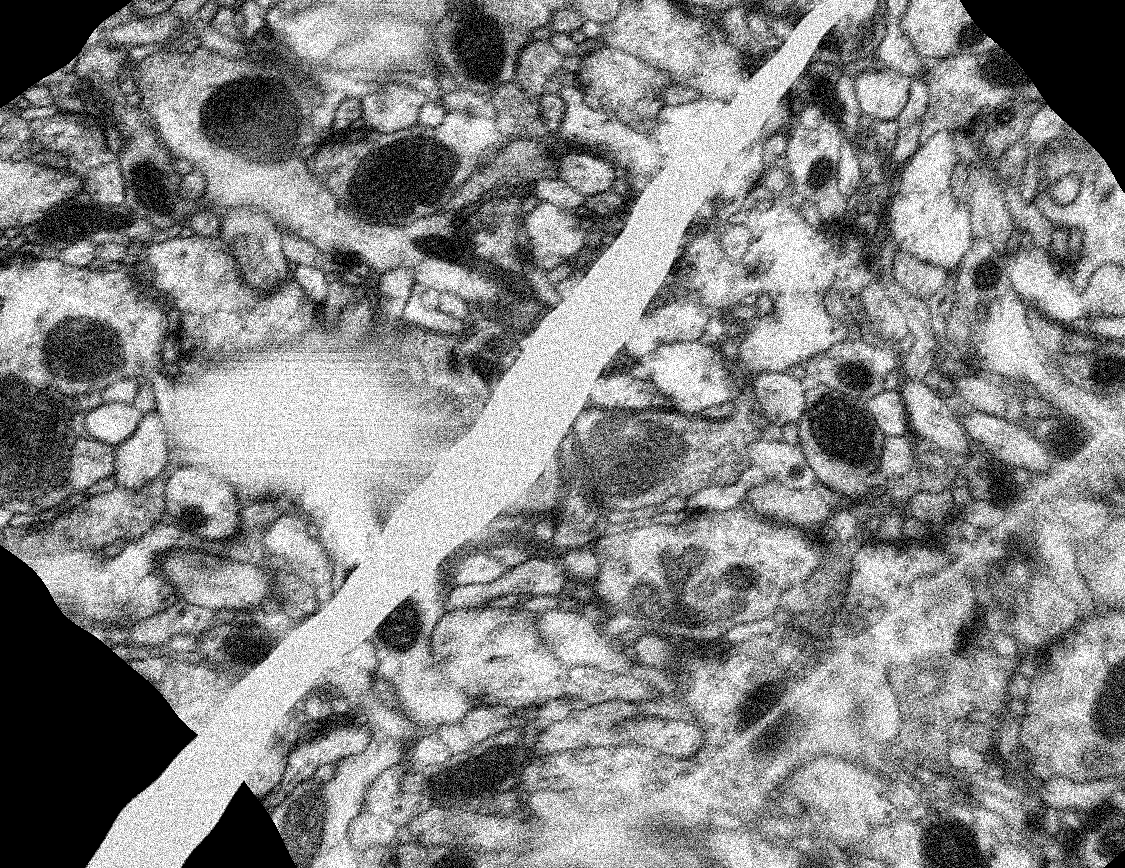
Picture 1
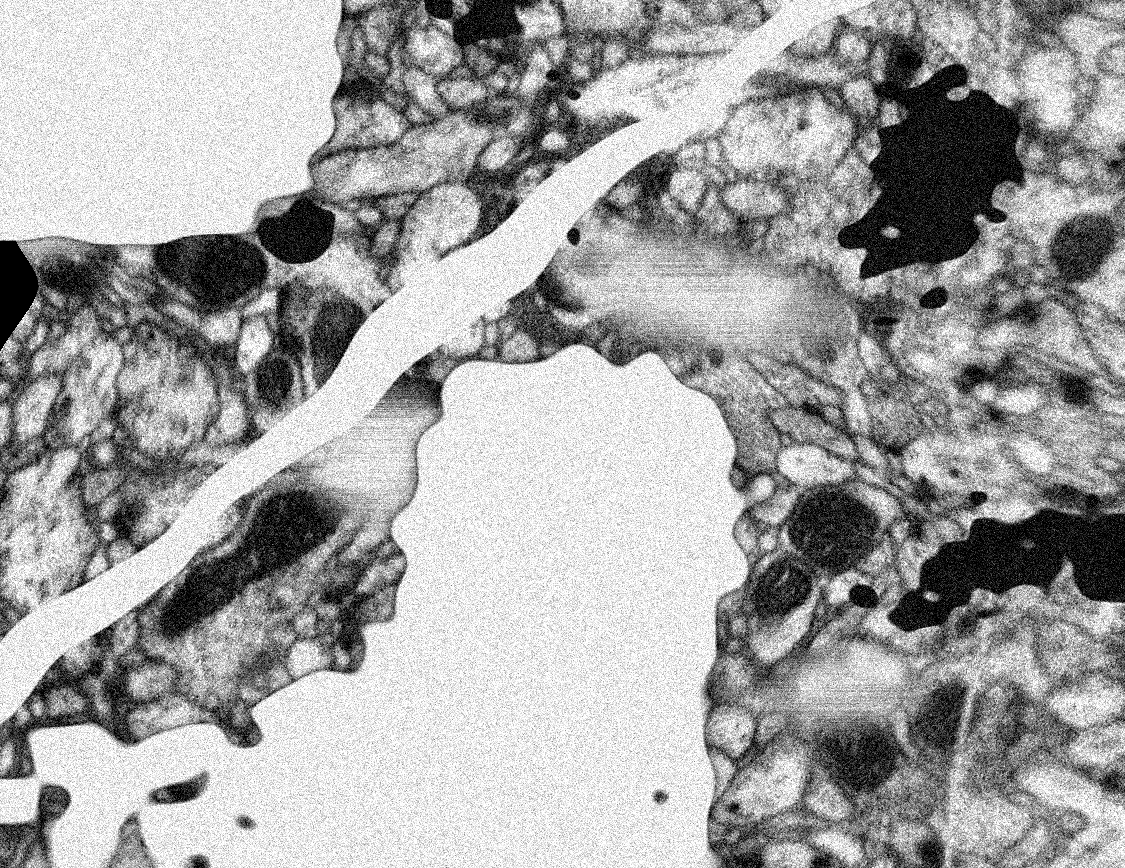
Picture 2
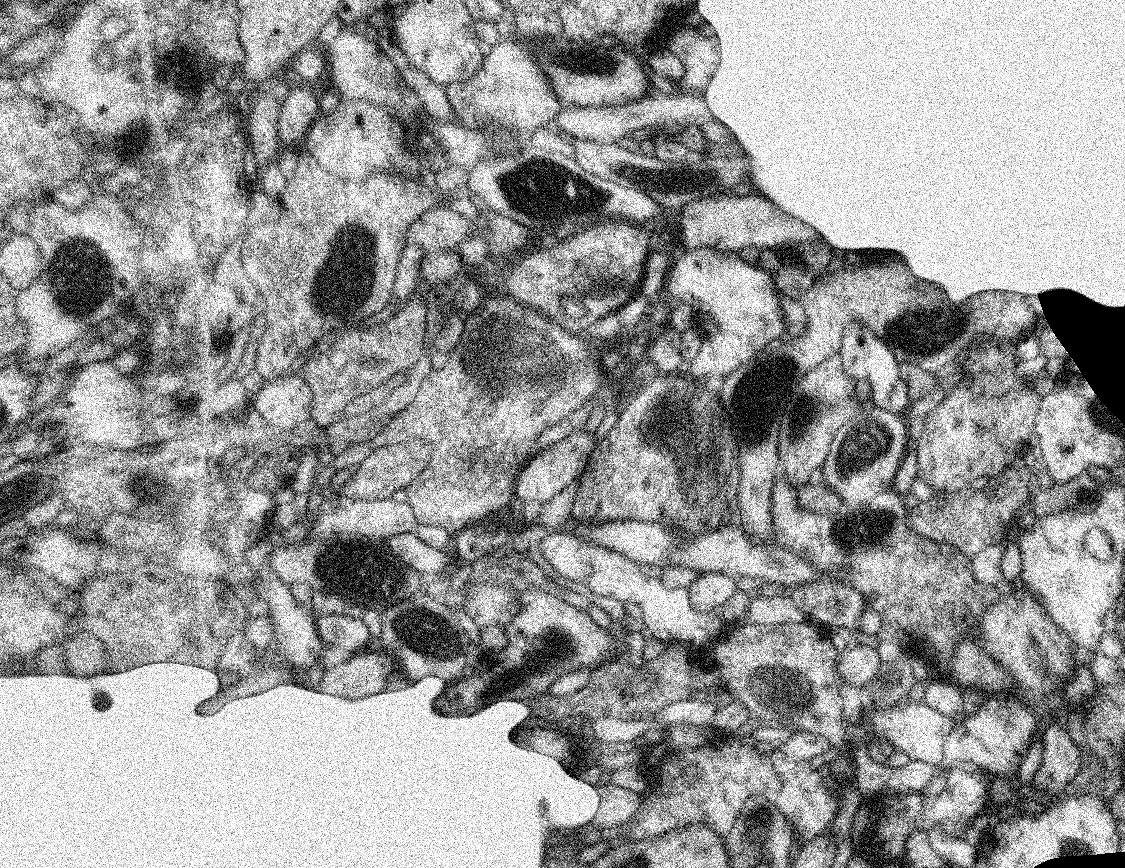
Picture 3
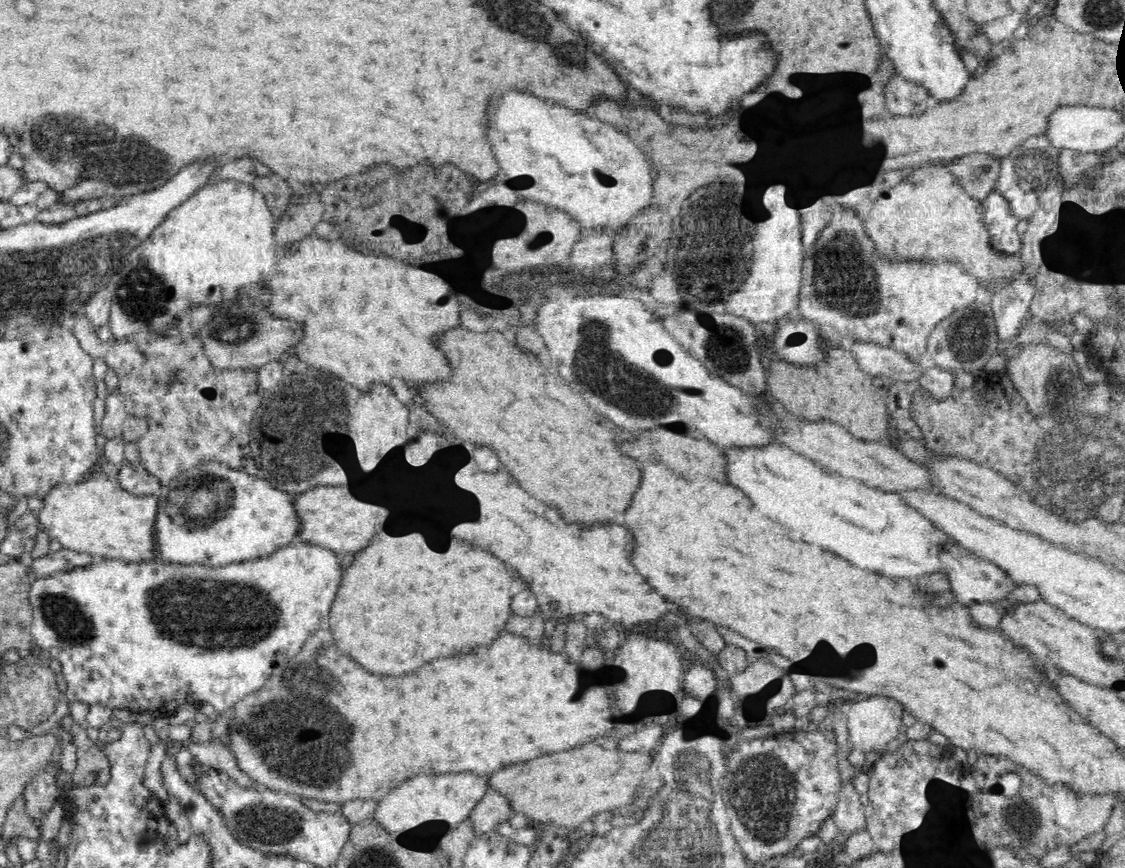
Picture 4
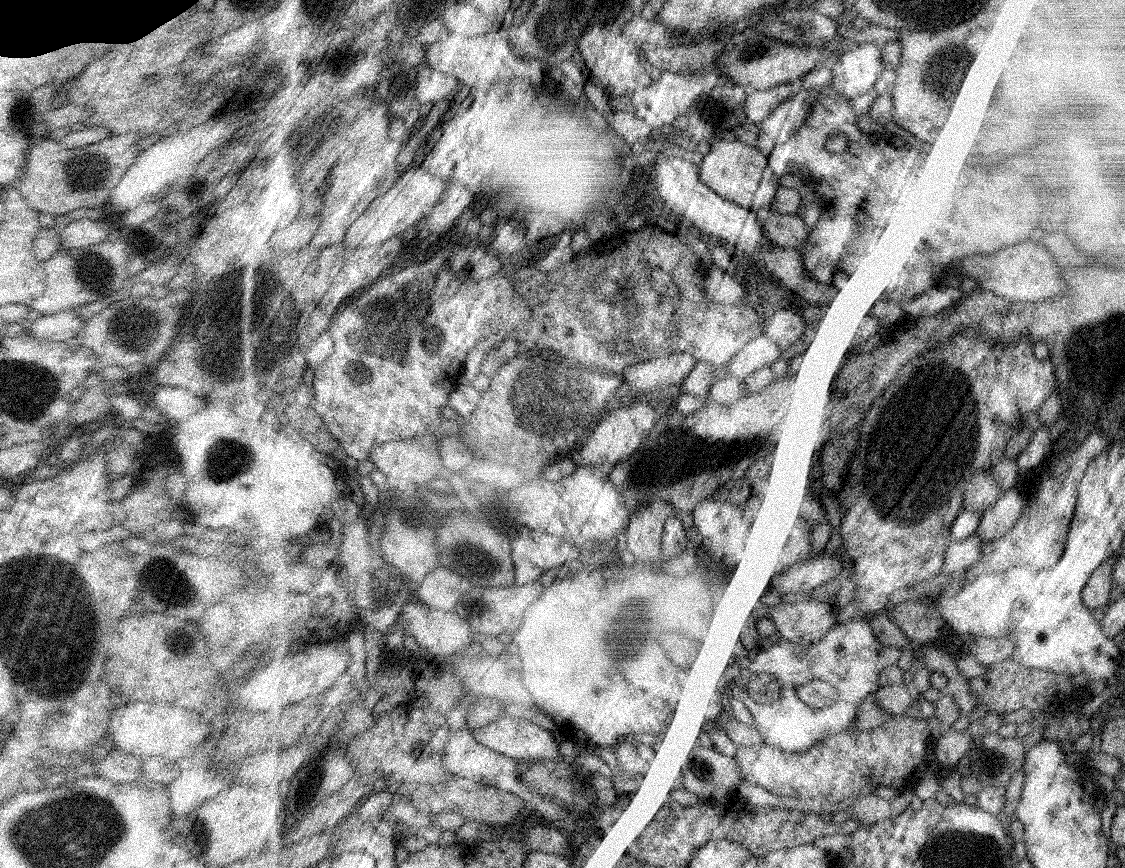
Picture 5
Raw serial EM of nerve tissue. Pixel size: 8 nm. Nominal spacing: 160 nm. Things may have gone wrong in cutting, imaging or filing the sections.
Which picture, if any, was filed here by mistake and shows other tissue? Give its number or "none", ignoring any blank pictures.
4

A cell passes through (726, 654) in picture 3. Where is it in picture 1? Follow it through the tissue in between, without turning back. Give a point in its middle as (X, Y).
(622, 82)

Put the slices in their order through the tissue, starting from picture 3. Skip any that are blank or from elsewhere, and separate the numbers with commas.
3, 2, 1, 5

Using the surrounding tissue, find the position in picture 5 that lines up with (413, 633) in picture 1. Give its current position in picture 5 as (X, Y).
(556, 105)

